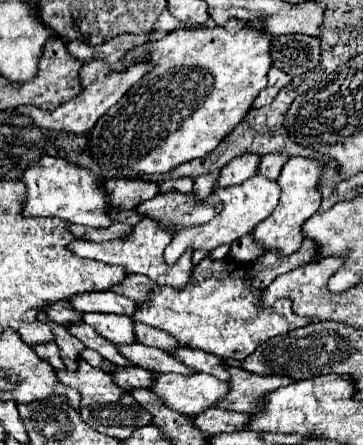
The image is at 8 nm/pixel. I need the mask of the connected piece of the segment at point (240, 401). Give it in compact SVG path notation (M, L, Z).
M228 367L230 373L230 393L218 403L222 409L230 411L254 411L254 403L266 399L270 391L278 387L286 387L294 383L294 379L286 379L284 375L254 375L250 371L242 371L240 367Z

